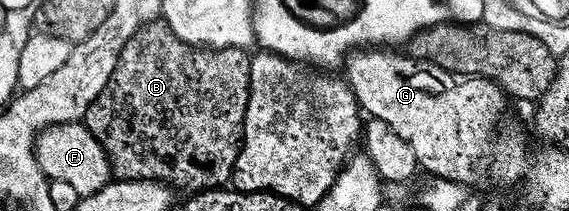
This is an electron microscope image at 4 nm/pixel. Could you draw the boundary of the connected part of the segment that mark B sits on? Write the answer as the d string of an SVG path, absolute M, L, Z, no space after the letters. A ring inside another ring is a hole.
M153 20L142 25L129 40L119 56L115 70L107 81L99 96L87 108L84 126L95 136L95 140L109 157L109 169L118 179L134 178L135 180L155 180L163 182L178 191L189 189L189 192L204 192L214 188L221 188L233 177L233 165L237 153L241 150L241 133L245 127L245 113L247 112L247 96L249 95L249 60L250 55L242 47L232 44L226 45L226 50L196 50L188 46L181 38L176 38L165 26L160 26L160 21Z

